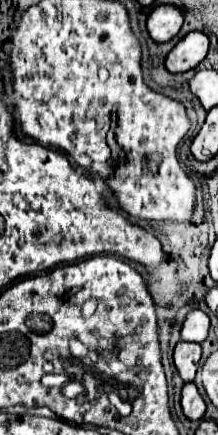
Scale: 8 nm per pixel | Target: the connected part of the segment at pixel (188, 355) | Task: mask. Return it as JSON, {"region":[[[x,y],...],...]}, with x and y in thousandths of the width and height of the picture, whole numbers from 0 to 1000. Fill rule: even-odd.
{"region":[[[826,782],[798,800],[798,841],[844,878],[881,878],[917,832],[917,791]]]}

